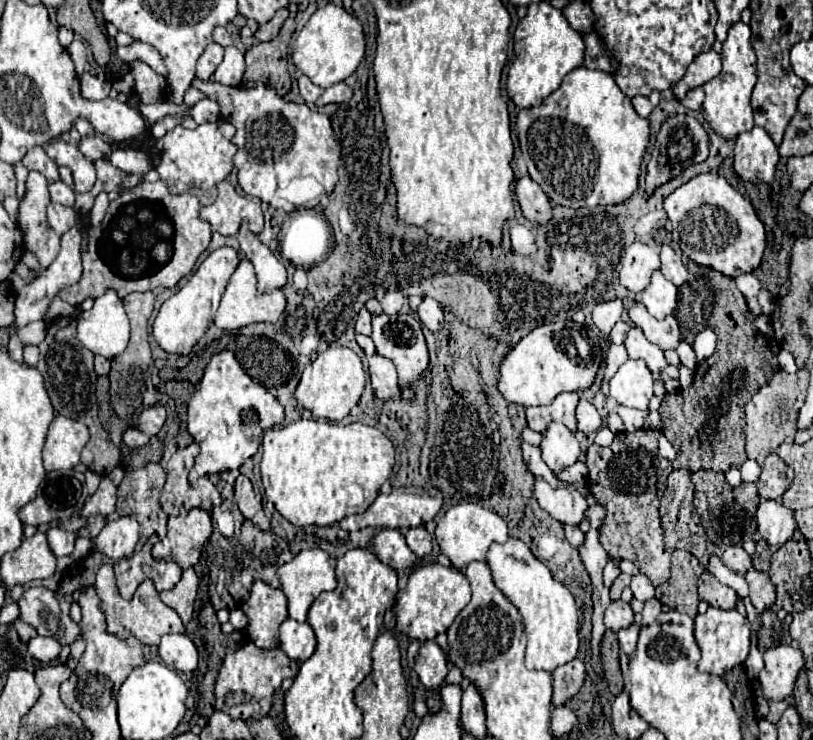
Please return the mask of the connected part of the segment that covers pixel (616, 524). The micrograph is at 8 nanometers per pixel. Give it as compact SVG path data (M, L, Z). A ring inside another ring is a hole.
M638 429L634 433L618 433L614 443L610 447L592 445L586 453L586 467L588 467L588 479L590 479L590 491L596 497L596 501L606 507L606 521L600 525L600 543L606 549L606 553L614 559L628 559L632 561L642 575L646 575L652 585L662 585L670 577L670 551L664 547L664 531L660 527L658 507L660 499L666 487L666 481L662 487L658 487L658 479L662 473L662 459L658 455L658 437L660 431L654 429Z

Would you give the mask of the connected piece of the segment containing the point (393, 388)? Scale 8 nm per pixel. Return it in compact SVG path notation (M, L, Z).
M374 355L368 359L370 363L370 383L372 383L372 391L374 397L382 399L382 401L390 401L394 397L398 397L400 389L398 389L398 375L396 375L396 367L390 363L390 359L382 357L382 355Z

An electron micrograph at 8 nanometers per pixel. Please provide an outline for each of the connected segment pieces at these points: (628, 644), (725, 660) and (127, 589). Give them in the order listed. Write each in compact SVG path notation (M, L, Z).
M630 625L630 627L626 627L626 631L618 631L616 635L618 635L618 641L620 641L620 647L624 649L624 653L628 655L628 657L632 657L634 655L634 651L636 651L636 641L638 641L638 625Z
M708 607L706 613L698 613L694 617L694 639L702 655L698 661L698 671L712 675L726 675L734 665L742 665L750 653L750 625L736 609L724 611Z
M126 557L126 559L120 559L118 563L114 563L114 573L116 573L116 581L118 581L118 589L120 589L120 595L124 599L130 599L136 591L136 587L142 583L144 575L138 567L132 567L132 561Z

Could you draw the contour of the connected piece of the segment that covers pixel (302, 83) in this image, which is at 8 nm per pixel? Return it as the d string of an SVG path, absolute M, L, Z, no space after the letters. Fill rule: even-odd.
M300 75L300 77L298 77L298 87L300 87L302 99L304 99L308 105L312 105L312 103L322 95L322 89L320 89L318 85L314 85L306 75Z

